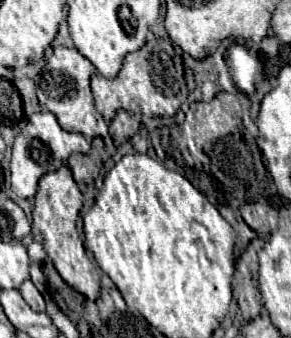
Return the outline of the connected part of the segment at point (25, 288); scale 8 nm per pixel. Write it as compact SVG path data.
M25 280L25 282L19 286L19 292L21 292L23 300L25 300L33 310L43 310L43 308L45 308L45 300L43 300L43 296L39 294L39 290L33 286L31 280Z

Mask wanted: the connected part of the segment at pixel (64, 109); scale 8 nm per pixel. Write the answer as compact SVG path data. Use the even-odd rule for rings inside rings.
M65 46L55 48L53 56L41 70L41 78L37 84L37 98L49 112L57 116L63 130L79 132L87 138L95 138L95 136L105 138L107 122L93 106L93 94L89 88L91 74L95 74L93 64L87 58L83 58L75 48L65 48Z

